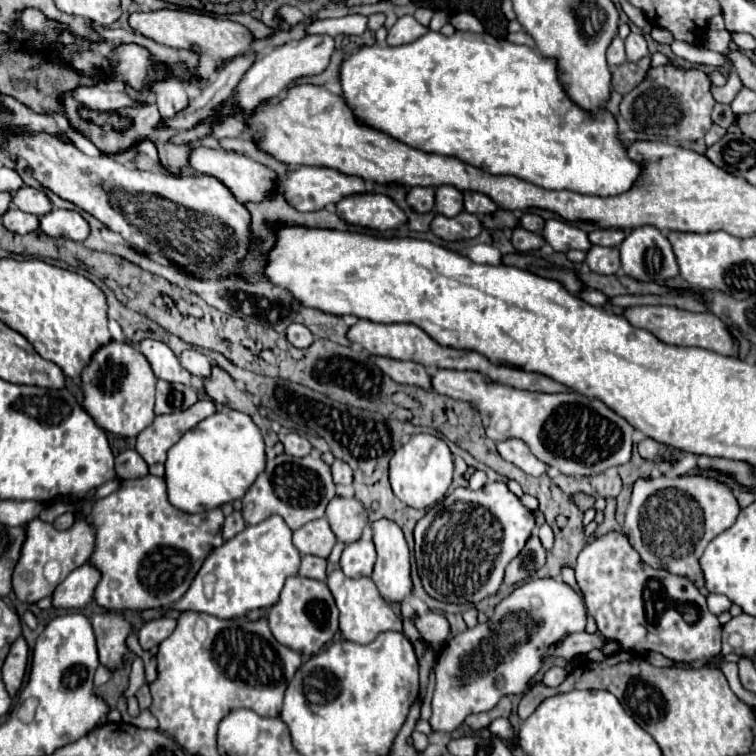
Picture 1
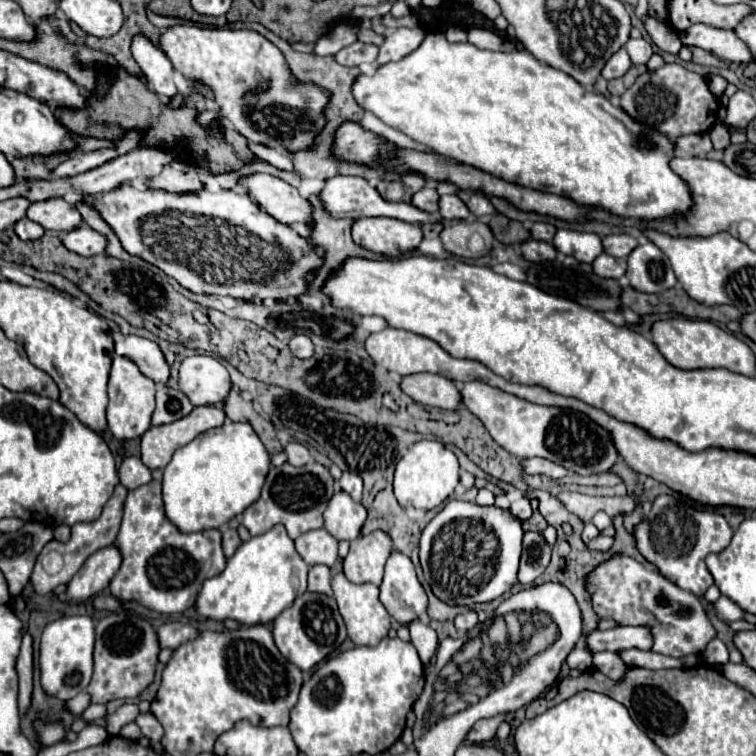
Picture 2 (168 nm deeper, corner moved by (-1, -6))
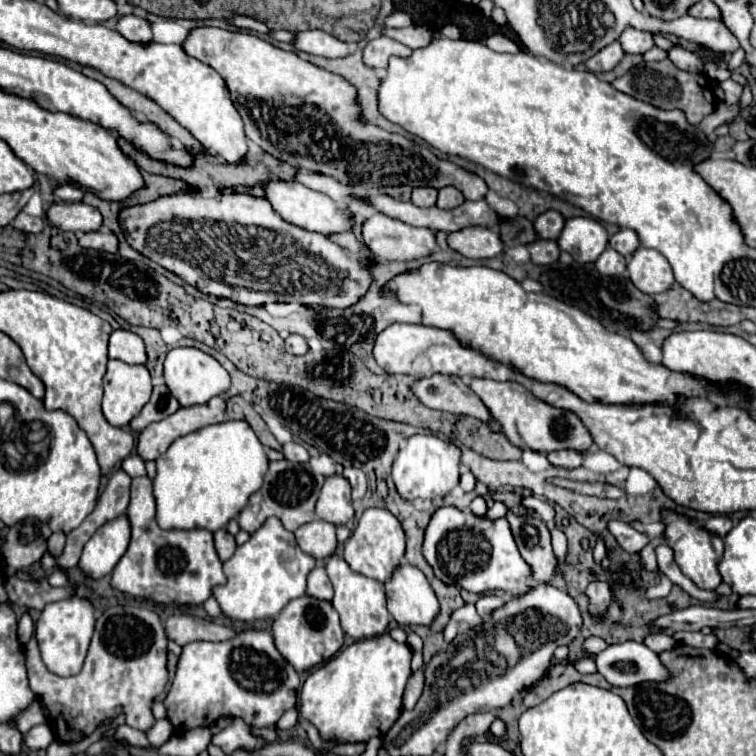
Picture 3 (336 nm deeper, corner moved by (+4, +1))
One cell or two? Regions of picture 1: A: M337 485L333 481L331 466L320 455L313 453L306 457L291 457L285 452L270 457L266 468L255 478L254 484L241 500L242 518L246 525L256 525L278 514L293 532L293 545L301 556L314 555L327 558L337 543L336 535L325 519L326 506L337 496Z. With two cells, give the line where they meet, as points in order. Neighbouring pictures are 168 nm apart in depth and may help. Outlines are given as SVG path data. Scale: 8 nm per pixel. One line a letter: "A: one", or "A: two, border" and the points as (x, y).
A: two, border (324, 518), (320, 517), (310, 520), (293, 532)

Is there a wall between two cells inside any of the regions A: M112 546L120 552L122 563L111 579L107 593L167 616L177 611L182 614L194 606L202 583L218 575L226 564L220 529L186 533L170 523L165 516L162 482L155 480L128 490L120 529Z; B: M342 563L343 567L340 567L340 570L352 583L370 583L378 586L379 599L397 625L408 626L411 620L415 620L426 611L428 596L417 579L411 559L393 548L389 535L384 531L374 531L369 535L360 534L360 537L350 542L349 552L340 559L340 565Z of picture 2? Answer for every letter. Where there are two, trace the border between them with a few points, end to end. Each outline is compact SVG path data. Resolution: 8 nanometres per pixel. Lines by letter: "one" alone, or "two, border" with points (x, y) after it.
A: one
B: two, border (392, 547), (384, 562), (382, 579), (378, 585)

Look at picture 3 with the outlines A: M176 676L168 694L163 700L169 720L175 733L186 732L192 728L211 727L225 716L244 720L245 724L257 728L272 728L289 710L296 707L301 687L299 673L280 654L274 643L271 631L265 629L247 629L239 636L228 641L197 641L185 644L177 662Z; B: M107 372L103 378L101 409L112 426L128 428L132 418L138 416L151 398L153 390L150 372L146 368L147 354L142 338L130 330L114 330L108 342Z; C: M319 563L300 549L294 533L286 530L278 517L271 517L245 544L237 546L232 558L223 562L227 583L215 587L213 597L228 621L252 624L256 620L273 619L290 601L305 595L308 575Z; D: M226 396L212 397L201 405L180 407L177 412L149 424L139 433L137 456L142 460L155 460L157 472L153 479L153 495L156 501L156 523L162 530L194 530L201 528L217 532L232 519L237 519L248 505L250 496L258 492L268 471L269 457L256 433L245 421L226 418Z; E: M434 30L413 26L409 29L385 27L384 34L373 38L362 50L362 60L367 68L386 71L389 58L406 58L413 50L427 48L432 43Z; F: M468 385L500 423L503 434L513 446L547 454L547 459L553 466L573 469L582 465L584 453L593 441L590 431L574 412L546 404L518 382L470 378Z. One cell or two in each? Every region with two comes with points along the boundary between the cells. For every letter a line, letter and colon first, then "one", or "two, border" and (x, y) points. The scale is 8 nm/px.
A: one
B: two, border (109, 359), (115, 358), (127, 363), (141, 363), (144, 365)
C: one
D: two, border (227, 420), (211, 423), (181, 435), (156, 460)
E: two, border (384, 34), (393, 37), (412, 50)
F: two, border (583, 453), (577, 449), (564, 448), (551, 451), (547, 455)

